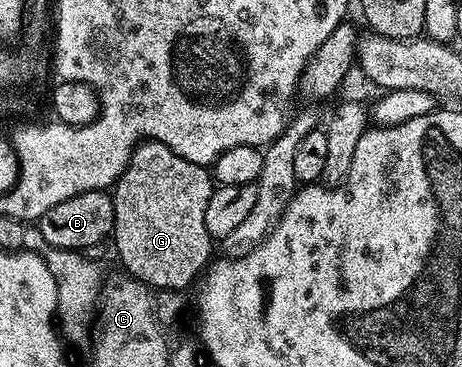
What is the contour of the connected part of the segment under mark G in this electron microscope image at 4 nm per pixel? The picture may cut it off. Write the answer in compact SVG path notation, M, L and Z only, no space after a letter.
M143 140L136 148L134 154L130 157L130 162L126 165L126 170L118 176L117 181L112 186L112 196L114 198L114 231L112 242L114 249L118 252L118 257L122 260L122 265L127 274L133 277L135 281L142 282L143 285L154 291L186 291L186 288L193 286L199 280L200 274L211 264L210 245L212 239L208 235L208 227L204 227L204 211L208 211L208 199L214 194L216 188L212 180L212 173L205 165L197 165L164 147L164 143L159 141Z

